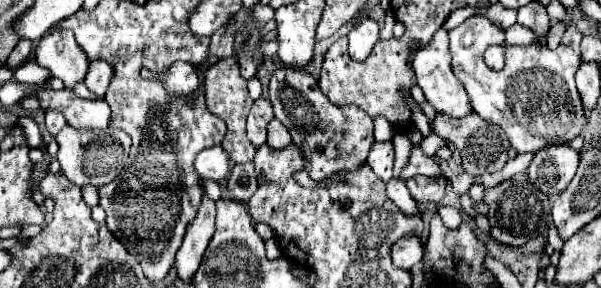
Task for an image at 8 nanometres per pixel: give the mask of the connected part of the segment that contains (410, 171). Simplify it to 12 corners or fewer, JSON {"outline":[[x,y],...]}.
{"outline":[[420,147],[412,149],[402,179],[414,175],[444,177],[432,157],[426,157]]}

